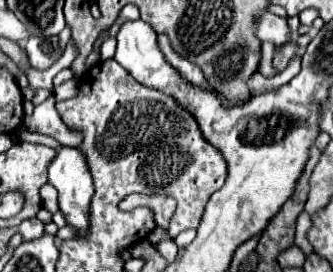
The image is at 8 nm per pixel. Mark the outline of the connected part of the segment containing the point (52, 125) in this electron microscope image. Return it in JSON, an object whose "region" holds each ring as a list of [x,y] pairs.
{"region":[[[50,95],[46,101],[36,105],[34,113],[30,117],[26,117],[24,123],[30,131],[50,135],[50,137],[58,139],[64,145],[80,143],[80,135],[72,135],[72,131],[68,131],[68,127],[64,127],[58,111],[54,109],[54,95]]]}

